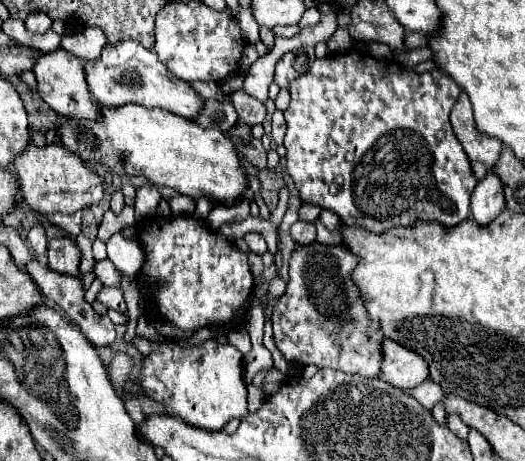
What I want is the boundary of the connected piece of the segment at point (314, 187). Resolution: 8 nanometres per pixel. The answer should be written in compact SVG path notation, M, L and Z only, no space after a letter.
M349 49L341 53L329 53L327 57L317 59L307 73L303 73L301 77L293 79L293 83L289 83L289 93L291 93L291 105L285 111L287 133L283 141L287 149L287 155L285 155L287 173L307 203L315 203L315 205L321 205L323 209L331 209L343 219L345 225L359 227L371 233L385 233L393 227L413 227L417 221L437 221L445 227L453 227L469 217L469 197L471 197L473 185L477 185L477 177L473 175L469 157L465 155L449 123L449 111L453 103L457 101L461 89L445 73L441 73L439 69L433 69L427 73L415 73L411 67L403 67L395 61L379 61L371 57L367 51Z

